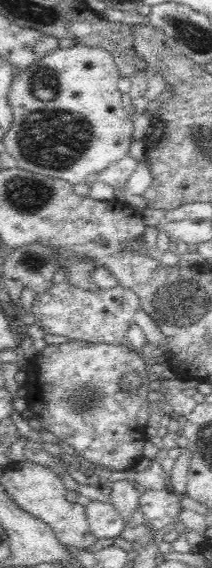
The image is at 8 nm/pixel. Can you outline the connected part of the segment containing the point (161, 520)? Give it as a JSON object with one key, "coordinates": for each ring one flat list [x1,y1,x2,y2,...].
{"coordinates":[[169,486,167,489,151,489,141,493,139,508,143,512,144,523,153,534,172,528,177,522,182,509,177,496]]}

